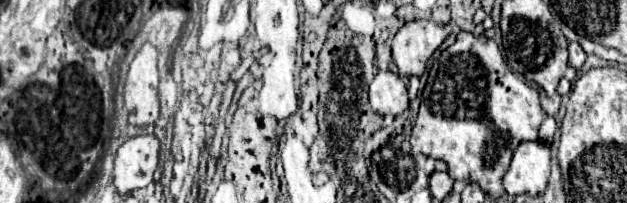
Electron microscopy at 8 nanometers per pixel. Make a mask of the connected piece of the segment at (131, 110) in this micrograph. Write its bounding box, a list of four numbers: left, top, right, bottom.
[124,43,160,127]

